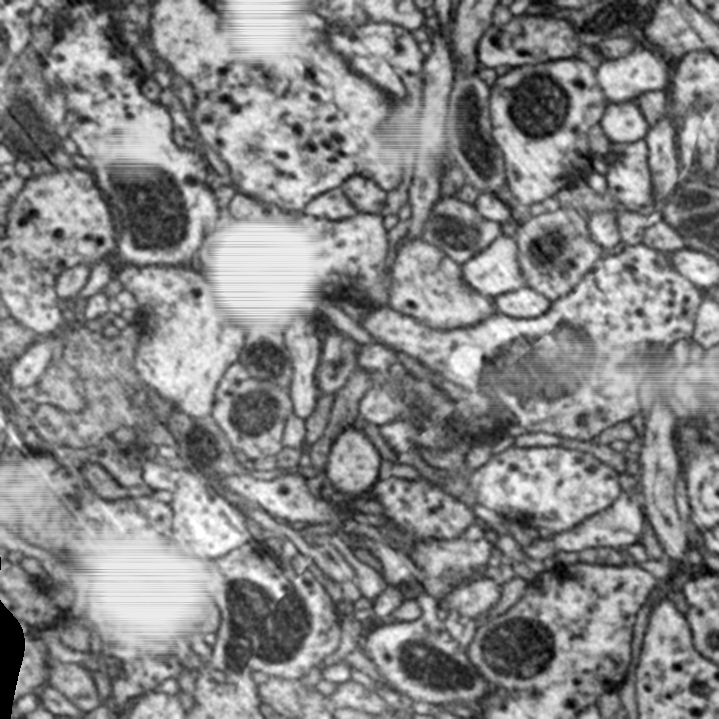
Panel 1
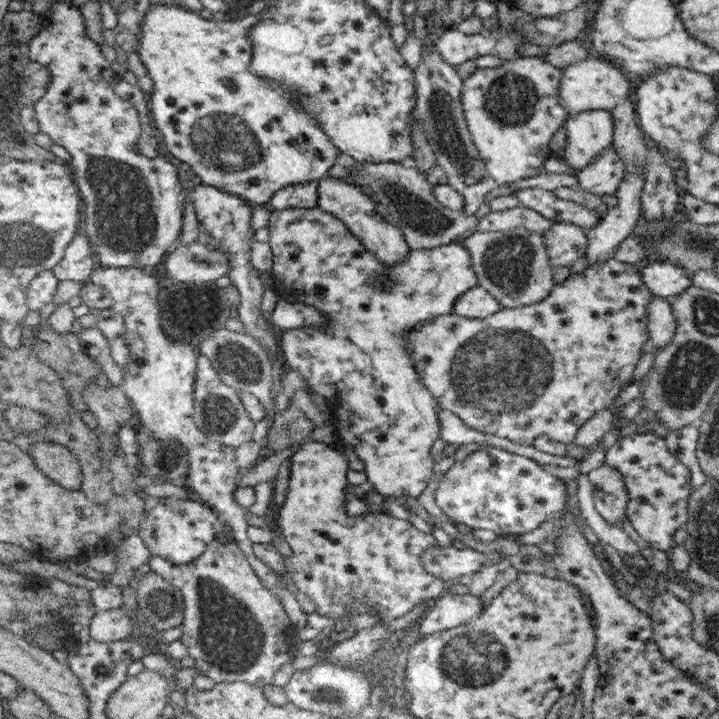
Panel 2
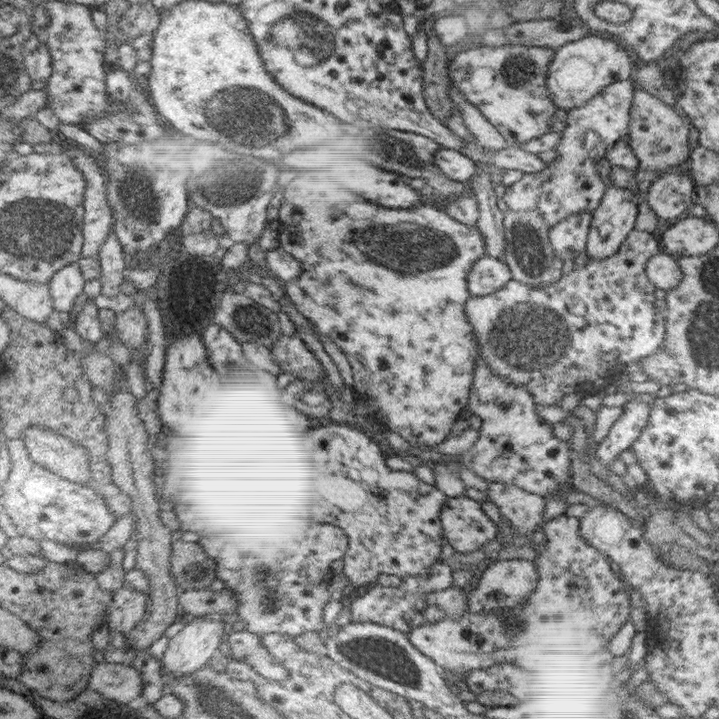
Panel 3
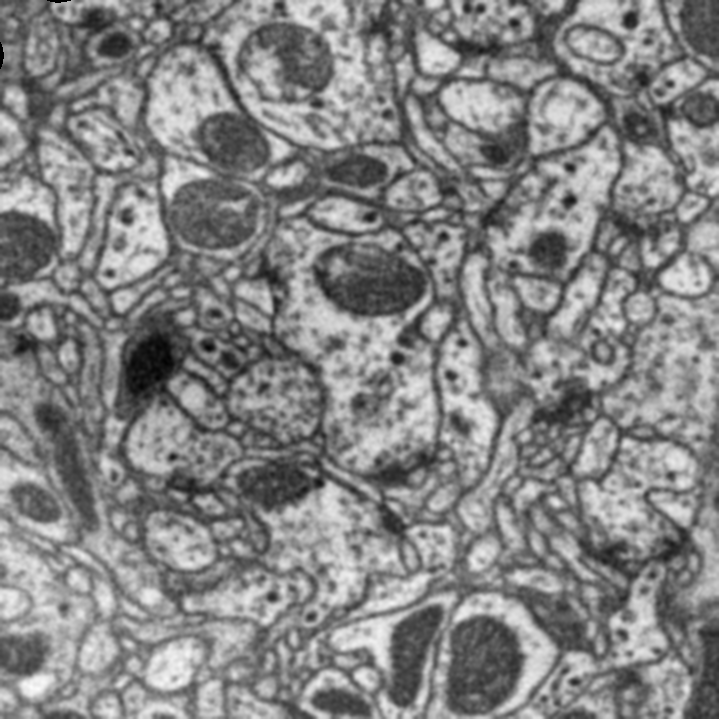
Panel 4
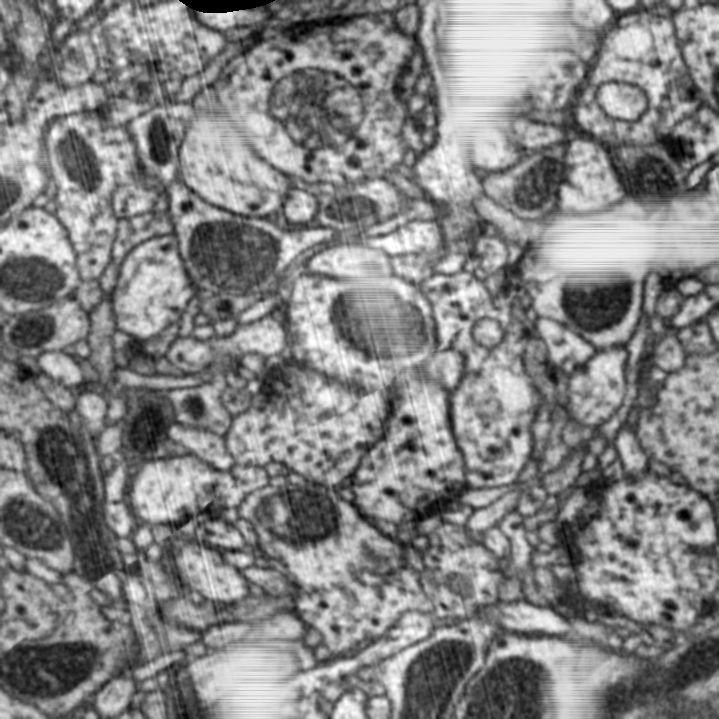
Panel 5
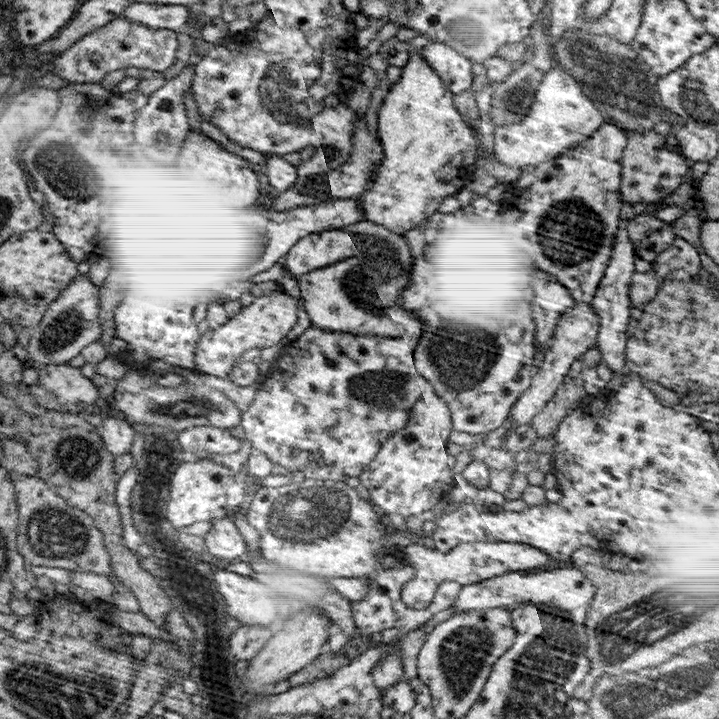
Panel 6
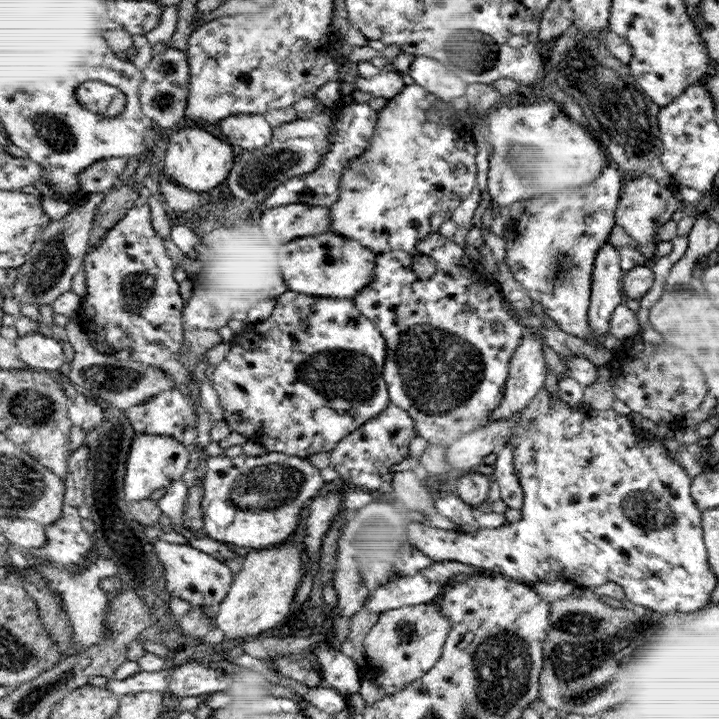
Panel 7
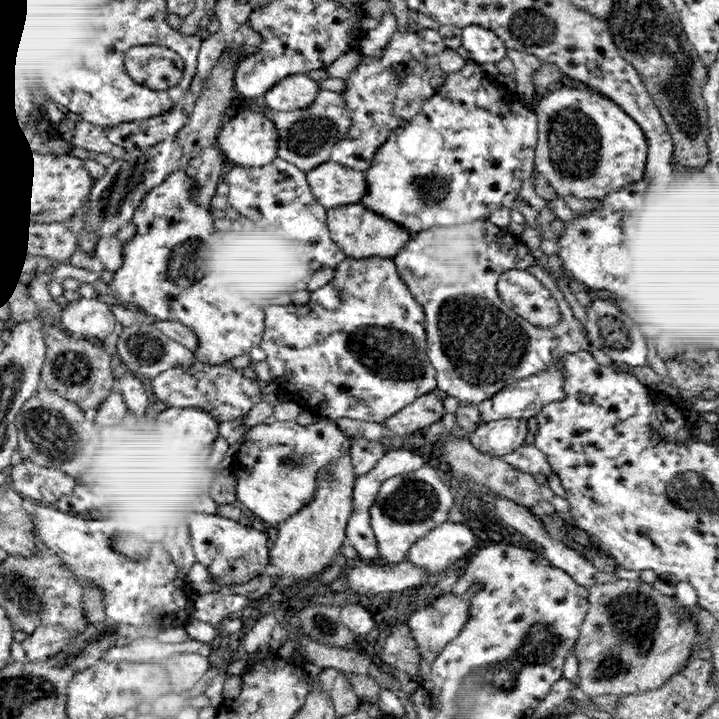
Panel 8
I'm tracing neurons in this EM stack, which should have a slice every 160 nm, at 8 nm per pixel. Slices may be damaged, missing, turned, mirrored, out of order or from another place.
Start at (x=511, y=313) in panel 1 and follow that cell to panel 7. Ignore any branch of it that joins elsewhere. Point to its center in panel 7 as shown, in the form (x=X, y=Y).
(x=299, y=384)

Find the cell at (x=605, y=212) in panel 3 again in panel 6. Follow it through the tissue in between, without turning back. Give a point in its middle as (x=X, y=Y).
(x=578, y=329)

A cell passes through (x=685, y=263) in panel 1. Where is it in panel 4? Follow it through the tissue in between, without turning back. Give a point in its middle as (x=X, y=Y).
(x=687, y=275)

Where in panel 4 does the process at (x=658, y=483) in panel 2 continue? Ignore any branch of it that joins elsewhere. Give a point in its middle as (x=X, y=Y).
(x=621, y=527)

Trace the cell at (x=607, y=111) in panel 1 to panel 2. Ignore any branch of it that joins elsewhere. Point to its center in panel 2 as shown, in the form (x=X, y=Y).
(x=590, y=134)

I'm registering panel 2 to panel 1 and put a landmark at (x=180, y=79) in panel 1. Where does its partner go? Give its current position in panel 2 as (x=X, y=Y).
(x=152, y=73)

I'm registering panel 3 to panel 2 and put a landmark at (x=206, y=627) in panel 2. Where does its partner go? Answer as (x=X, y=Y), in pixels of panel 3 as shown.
(x=245, y=584)

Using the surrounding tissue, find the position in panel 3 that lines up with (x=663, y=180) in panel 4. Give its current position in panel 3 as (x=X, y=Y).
(x=677, y=140)

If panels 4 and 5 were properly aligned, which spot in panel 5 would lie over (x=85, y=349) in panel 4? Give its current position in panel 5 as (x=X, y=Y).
(x=101, y=385)

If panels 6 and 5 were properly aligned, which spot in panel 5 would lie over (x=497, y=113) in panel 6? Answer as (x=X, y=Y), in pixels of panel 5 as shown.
(x=520, y=186)

